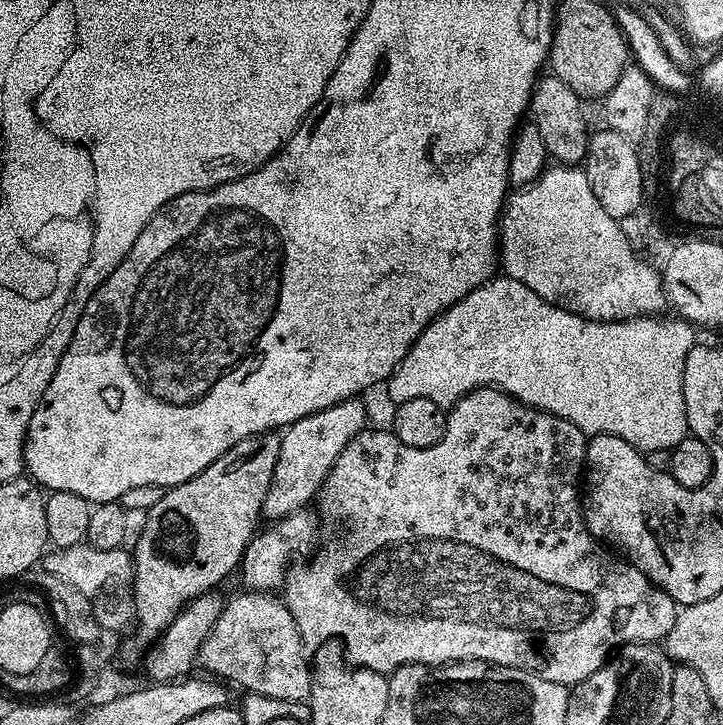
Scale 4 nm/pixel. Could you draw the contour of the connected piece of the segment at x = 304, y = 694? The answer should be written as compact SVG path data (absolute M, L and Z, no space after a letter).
M251 590L241 593L225 603L214 630L206 634L206 642L200 647L199 667L229 685L241 684L245 693L307 701L312 692L312 670L290 610L283 599L275 600L275 595Z

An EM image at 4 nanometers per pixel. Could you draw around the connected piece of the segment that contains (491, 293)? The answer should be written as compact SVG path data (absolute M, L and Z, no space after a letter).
M497 274L482 286L478 286L460 299L457 304L450 306L436 320L430 321L424 327L422 334L410 346L406 358L397 366L395 372L388 377L386 389L388 396L392 399L393 405L402 402L410 402L410 398L430 398L430 402L438 402L438 406L445 410L457 404L461 396L467 392L472 392L476 388L496 388L499 392L512 396L515 400L521 400L529 408L537 408L543 412L554 414L558 418L566 418L566 422L574 422L578 430L582 430L584 435L591 438L594 436L617 436L626 442L630 442L633 450L639 450L646 454L650 450L672 449L682 438L689 435L688 427L688 399L684 396L684 367L686 366L686 354L695 348L698 343L696 337L697 329L689 324L687 320L671 318L672 320L660 320L659 315L635 316L633 320L587 320L573 312L562 310L534 294L530 286L522 286L514 278Z

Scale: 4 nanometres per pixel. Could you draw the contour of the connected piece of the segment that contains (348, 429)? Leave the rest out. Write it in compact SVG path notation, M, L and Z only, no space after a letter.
M353 398L343 400L326 410L318 410L298 422L289 424L283 429L280 436L280 449L278 450L278 463L274 466L274 474L270 478L270 490L266 490L266 502L262 513L263 519L268 522L285 520L290 514L307 509L308 504L317 499L320 487L324 484L324 479L330 474L334 462L338 462L338 456L342 450L354 439L358 433L365 431L366 424L364 419L367 418L368 412L364 409L363 399Z

